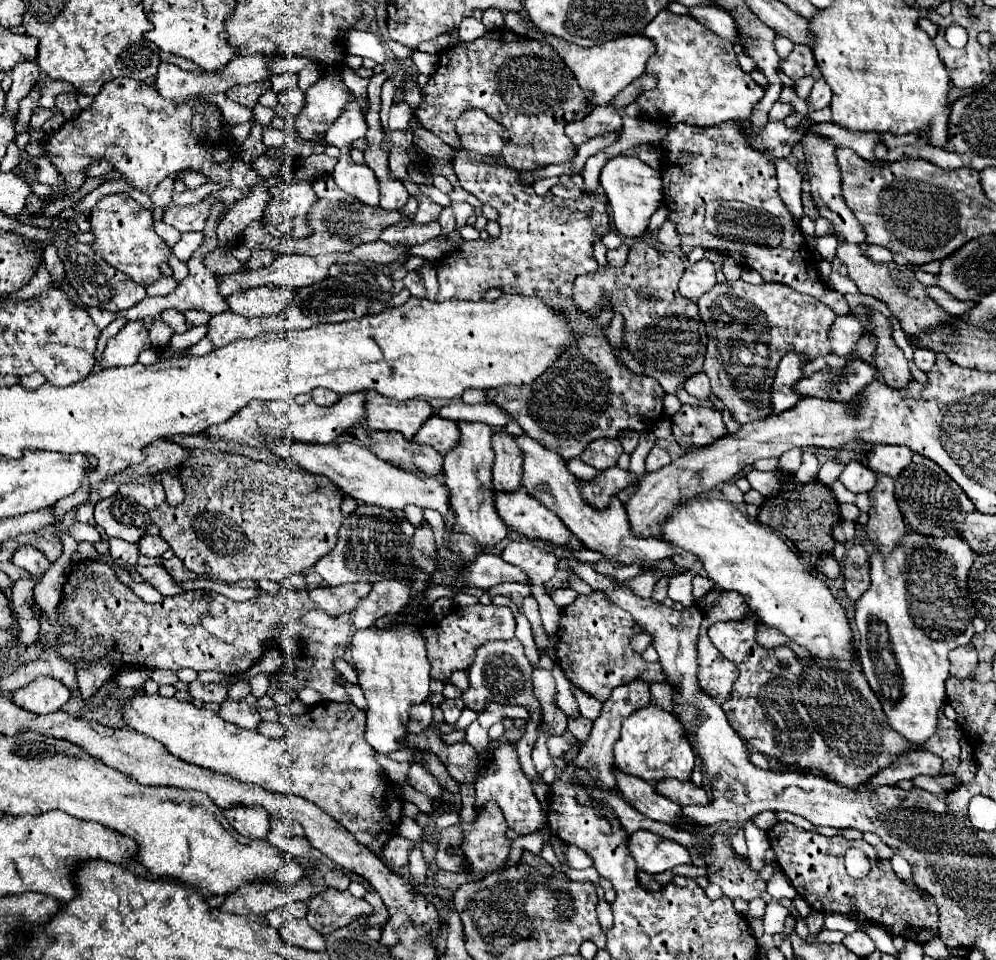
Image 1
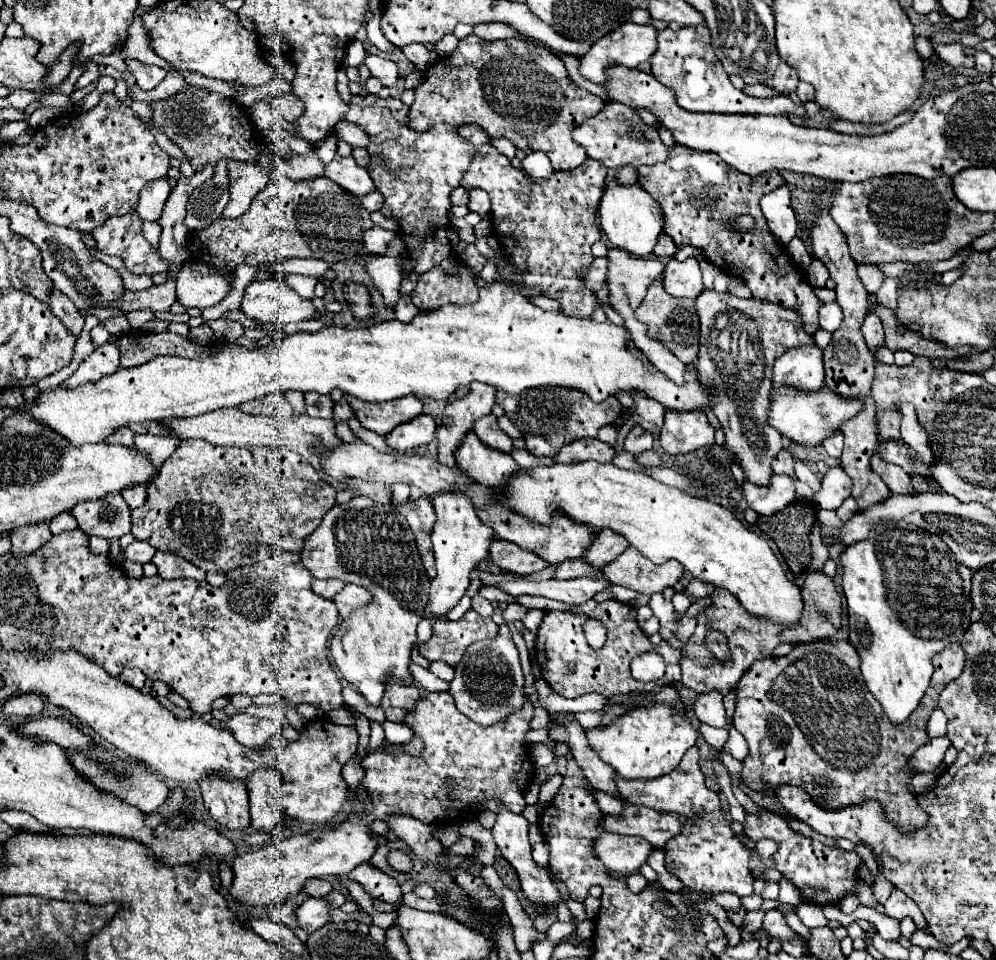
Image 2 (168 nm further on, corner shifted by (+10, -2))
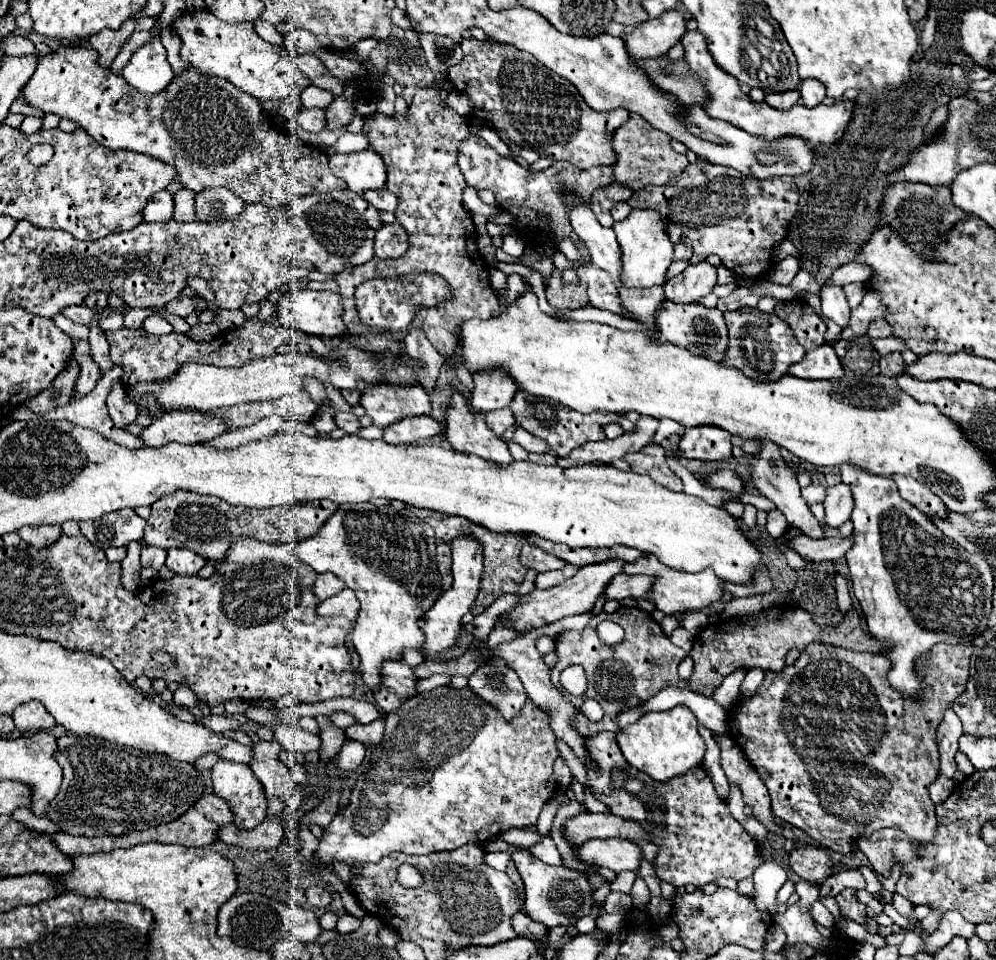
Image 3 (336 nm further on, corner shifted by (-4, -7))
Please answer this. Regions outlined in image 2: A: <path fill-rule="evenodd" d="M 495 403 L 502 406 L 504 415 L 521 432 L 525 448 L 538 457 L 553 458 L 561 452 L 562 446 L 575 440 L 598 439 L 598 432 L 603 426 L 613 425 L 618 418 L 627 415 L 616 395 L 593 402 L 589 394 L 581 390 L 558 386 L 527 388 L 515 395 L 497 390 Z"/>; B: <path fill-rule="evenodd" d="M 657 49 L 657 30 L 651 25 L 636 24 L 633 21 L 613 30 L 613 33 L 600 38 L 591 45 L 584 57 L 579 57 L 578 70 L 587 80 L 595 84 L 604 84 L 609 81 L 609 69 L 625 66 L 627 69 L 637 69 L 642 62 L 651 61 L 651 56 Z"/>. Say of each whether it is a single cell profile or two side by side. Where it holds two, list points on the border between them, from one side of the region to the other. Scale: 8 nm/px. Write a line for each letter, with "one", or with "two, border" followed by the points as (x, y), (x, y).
A: one
B: one

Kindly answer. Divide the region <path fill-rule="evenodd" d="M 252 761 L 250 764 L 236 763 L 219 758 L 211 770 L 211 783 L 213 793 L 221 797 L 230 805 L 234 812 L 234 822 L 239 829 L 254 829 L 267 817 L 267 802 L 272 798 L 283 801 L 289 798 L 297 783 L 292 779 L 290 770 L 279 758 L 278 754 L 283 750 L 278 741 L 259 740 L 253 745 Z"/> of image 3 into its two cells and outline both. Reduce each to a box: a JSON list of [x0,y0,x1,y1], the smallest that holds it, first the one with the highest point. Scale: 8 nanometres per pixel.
[[249,740,297,801],[211,758,268,829]]

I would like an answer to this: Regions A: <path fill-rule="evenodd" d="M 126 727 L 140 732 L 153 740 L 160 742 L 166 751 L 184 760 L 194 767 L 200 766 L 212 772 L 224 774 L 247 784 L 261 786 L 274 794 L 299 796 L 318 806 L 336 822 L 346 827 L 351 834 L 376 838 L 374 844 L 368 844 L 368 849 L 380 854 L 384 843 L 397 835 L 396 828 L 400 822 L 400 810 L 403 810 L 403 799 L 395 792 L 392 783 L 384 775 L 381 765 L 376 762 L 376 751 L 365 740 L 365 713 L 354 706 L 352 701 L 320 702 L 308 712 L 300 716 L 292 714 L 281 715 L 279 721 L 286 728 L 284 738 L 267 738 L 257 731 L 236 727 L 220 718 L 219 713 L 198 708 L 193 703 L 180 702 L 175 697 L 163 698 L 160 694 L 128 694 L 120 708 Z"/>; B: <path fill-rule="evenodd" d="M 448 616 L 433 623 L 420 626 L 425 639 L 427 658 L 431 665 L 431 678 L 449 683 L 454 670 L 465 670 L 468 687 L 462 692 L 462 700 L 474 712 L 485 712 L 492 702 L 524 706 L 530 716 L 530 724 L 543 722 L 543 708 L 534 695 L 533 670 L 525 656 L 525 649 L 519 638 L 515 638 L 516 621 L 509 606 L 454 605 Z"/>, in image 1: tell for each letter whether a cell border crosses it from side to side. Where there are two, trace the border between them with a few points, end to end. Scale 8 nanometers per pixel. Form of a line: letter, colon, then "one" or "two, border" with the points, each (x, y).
A: one
B: two, border (514, 637), (495, 639), (483, 643), (474, 652), (473, 660), (467, 670)

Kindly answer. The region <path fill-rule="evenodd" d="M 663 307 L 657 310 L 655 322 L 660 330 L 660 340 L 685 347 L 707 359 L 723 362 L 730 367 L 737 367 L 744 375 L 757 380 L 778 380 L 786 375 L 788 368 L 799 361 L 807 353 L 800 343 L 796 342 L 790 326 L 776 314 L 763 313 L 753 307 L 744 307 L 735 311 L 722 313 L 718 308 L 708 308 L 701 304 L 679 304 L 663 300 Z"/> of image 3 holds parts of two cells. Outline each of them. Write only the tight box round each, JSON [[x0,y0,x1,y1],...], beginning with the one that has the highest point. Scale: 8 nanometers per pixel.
[[655,300,729,362],[723,307,807,380]]

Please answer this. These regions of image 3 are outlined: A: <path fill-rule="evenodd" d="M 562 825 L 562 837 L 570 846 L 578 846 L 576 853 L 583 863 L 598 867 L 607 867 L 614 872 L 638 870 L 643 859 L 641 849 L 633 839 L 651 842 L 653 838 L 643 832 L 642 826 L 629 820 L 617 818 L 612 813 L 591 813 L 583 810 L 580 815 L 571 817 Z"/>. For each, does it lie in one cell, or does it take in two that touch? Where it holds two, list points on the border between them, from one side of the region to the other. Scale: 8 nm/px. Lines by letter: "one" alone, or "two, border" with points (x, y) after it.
A: two, border (631, 840), (627, 837), (617, 836), (591, 838), (578, 846)

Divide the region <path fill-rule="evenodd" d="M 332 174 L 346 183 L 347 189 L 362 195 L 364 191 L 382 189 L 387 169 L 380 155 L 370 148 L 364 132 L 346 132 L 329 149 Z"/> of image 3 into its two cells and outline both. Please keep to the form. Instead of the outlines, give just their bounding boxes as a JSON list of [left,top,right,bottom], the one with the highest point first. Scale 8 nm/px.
[[329,132,369,154],[329,146,387,195]]

